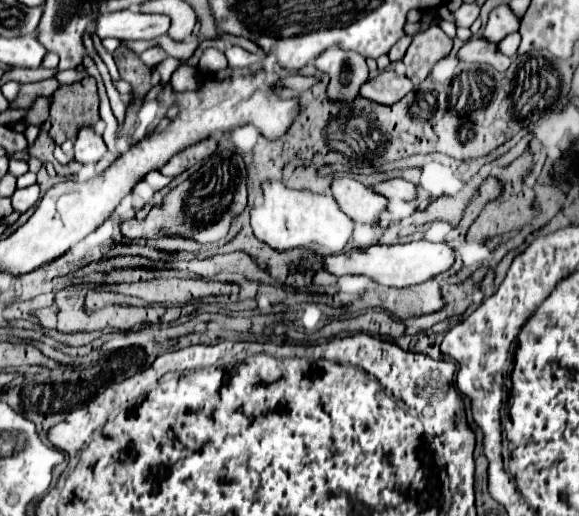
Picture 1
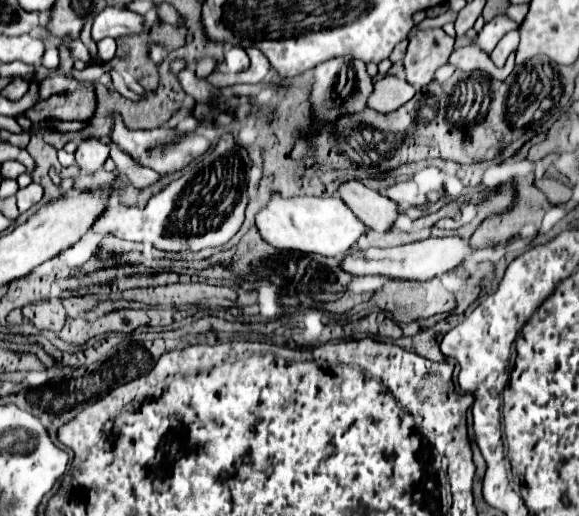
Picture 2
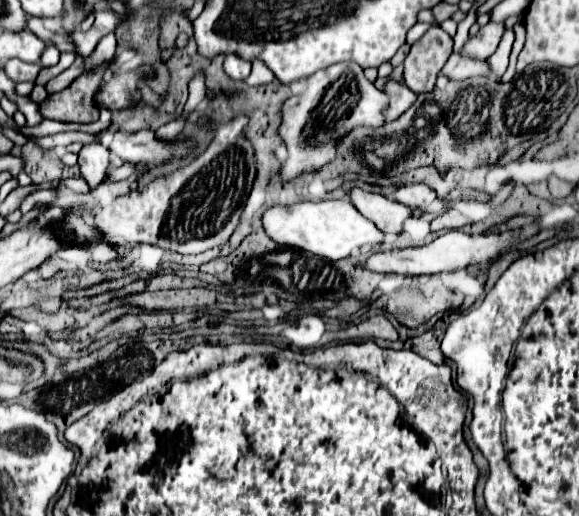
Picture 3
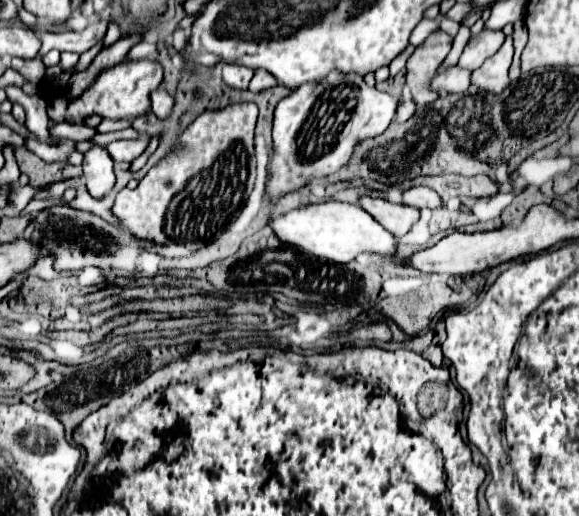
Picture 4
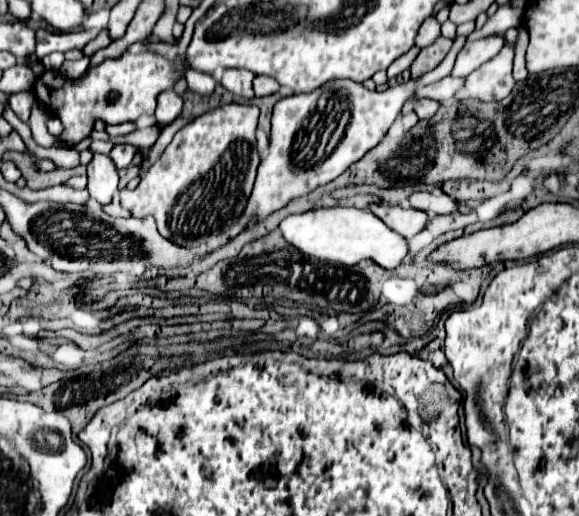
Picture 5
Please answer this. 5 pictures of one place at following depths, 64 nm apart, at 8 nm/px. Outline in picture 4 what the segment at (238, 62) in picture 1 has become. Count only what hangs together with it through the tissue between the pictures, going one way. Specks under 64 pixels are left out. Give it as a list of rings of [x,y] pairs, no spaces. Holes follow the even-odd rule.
[[[222,64],[222,76],[228,86],[246,90],[250,78],[254,76],[254,70],[246,66],[238,66],[238,64]]]

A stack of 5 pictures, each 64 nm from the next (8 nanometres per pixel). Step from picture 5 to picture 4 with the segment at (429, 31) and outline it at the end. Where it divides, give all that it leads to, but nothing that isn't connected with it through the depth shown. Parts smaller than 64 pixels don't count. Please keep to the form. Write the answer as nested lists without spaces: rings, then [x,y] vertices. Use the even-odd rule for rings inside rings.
[[[422,20],[414,30],[412,30],[412,34],[410,34],[410,44],[422,44],[422,40],[424,38],[428,38],[428,34],[432,34],[432,30],[436,30],[438,26],[436,24],[432,24],[432,20]]]

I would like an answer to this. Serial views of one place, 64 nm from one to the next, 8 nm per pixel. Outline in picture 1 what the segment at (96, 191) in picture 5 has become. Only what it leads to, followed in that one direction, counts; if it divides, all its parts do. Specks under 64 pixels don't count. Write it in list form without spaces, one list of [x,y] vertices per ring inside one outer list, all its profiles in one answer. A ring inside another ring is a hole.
[[[82,126],[76,134],[76,142],[74,142],[74,158],[82,164],[88,162],[98,162],[104,152],[106,152],[106,144],[102,140],[100,134],[96,134],[92,128]]]

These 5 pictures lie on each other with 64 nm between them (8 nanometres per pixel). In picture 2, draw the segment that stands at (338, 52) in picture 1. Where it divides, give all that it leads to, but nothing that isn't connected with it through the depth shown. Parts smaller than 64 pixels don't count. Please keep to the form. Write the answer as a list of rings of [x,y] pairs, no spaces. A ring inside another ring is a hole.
[[[336,56],[320,62],[314,68],[314,88],[312,88],[312,108],[316,120],[336,120],[344,114],[354,114],[366,108],[366,96],[372,92],[372,78],[366,74],[366,64],[352,56]]]

